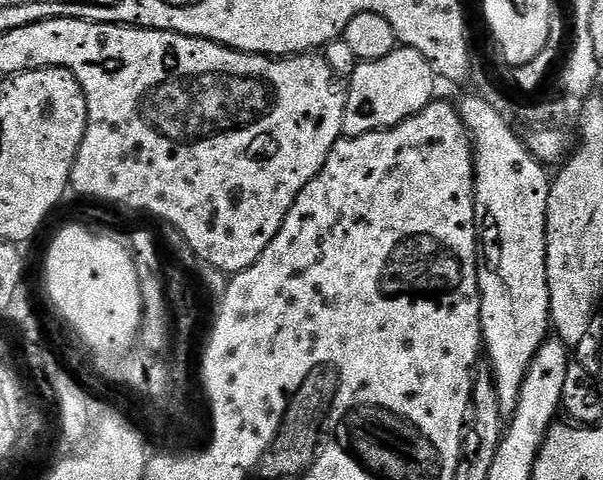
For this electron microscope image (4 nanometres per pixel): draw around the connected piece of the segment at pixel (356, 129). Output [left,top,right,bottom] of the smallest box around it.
[342,46,436,137]

